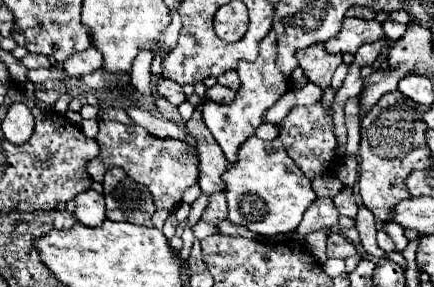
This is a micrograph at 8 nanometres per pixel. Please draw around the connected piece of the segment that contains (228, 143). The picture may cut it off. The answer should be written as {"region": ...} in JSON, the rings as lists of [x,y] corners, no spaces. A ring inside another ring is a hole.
{"region":[[[271,30],[263,40],[261,40],[261,52],[257,56],[255,62],[247,62],[241,60],[237,66],[237,74],[241,78],[241,88],[235,96],[235,100],[231,104],[215,104],[211,100],[207,100],[203,104],[203,120],[209,128],[209,132],[213,134],[213,138],[217,140],[217,144],[223,148],[225,158],[235,164],[237,160],[237,152],[239,146],[243,144],[243,140],[255,136],[257,128],[263,124],[265,112],[289,90],[289,78],[281,74],[279,66],[277,66],[277,58],[279,58],[279,50],[277,50],[277,34]]]}

